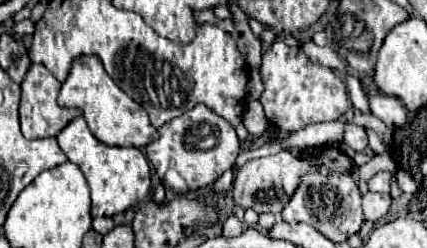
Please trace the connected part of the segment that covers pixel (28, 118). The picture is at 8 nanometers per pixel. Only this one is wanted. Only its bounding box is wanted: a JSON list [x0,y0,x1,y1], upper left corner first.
[19,64,81,140]

